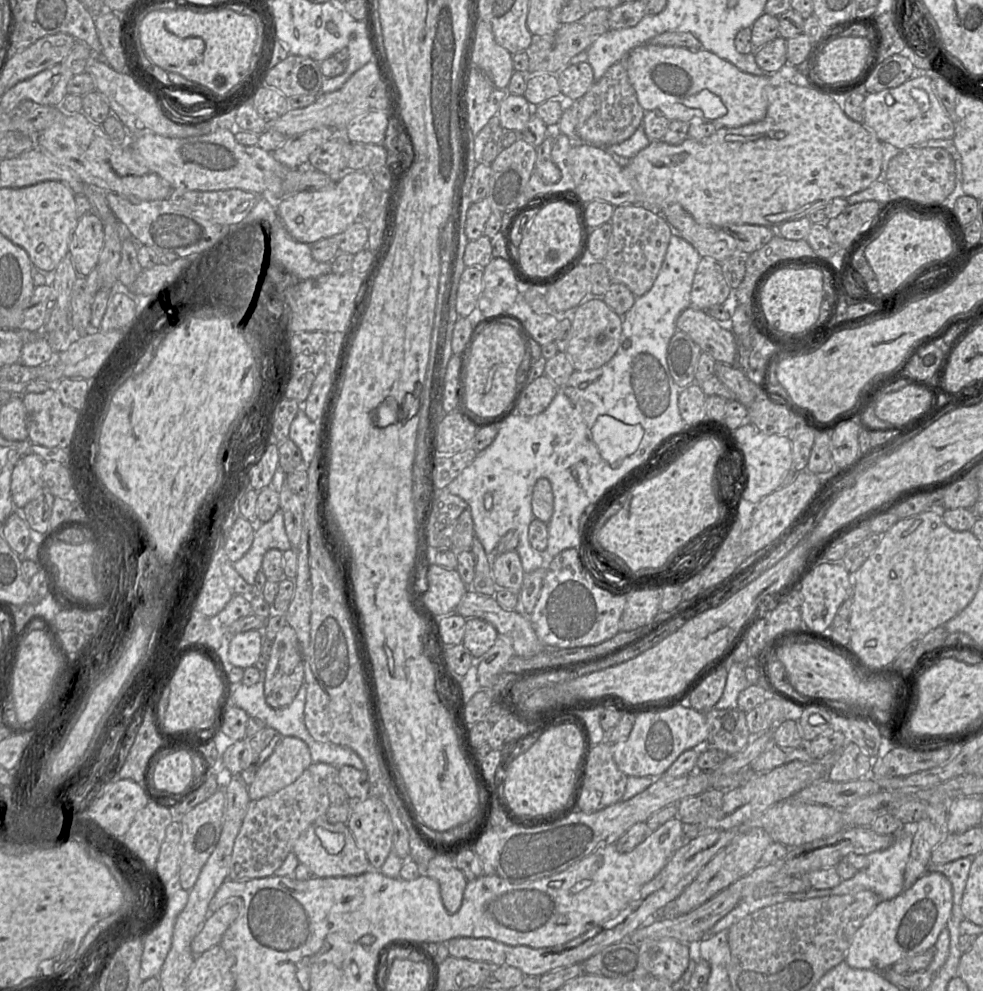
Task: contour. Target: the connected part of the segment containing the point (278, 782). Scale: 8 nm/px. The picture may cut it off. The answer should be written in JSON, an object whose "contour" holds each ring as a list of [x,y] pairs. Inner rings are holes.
{"contour":[[[282,737],[270,757],[258,767],[248,787],[250,800],[273,795],[292,784],[311,764],[310,749],[303,740]]]}

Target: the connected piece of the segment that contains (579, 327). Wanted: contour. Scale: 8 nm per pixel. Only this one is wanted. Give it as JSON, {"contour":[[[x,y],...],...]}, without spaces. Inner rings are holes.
{"contour":[[[588,297],[570,313],[572,331],[566,354],[575,371],[597,369],[616,353],[622,334],[622,316],[616,314],[602,297]]]}

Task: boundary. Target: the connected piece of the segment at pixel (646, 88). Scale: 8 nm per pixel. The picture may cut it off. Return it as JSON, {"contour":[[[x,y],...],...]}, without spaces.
{"contour":[[[643,44],[632,49],[625,57],[625,68],[638,103],[645,111],[659,109],[670,121],[704,121],[713,124],[716,129],[738,128],[762,121],[768,108],[765,88],[789,83],[797,74],[795,66],[786,63],[773,74],[756,76],[741,71],[735,65],[705,49],[689,50],[684,47],[652,44]]]}

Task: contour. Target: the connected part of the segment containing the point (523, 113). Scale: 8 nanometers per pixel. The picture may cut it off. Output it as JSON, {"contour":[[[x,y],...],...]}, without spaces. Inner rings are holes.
{"contour":[[[508,94],[501,102],[497,115],[503,129],[521,133],[533,114],[534,108],[524,95]]]}

